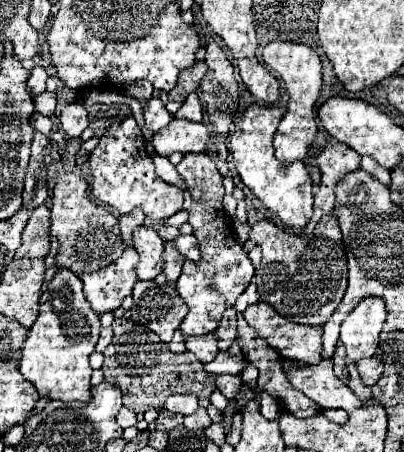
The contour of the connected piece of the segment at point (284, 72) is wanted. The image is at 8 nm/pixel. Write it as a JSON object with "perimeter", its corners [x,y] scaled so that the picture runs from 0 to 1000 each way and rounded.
{"perimeter":[[[673,91],[649,108],[649,139],[698,170],[718,223],[708,237],[708,250],[688,277],[688,290],[678,299],[678,334],[683,352],[698,361],[728,361],[748,356],[767,330],[767,316],[782,299],[782,268],[777,268],[777,228],[792,210],[797,192],[797,139],[782,113],[752,95],[718,95],[718,91]]]}

